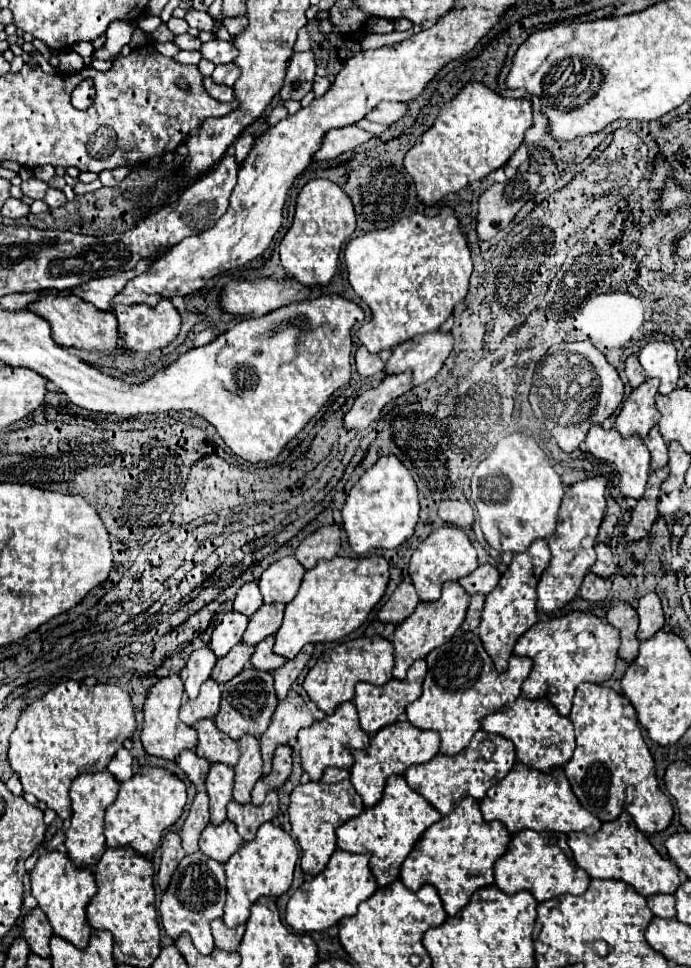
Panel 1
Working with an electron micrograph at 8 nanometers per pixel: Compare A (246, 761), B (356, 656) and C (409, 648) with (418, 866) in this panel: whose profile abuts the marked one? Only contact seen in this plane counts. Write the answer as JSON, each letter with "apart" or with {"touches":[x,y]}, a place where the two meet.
{"A":"apart","B":"apart","C":"apart"}

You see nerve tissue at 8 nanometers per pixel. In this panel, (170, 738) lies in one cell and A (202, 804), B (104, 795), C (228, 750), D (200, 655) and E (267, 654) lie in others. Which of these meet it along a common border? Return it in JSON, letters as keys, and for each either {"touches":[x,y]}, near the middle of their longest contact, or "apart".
{"A":"apart","B":"apart","C":{"touches":[196,736]},"D":{"touches":[183,686]},"E":"apart"}

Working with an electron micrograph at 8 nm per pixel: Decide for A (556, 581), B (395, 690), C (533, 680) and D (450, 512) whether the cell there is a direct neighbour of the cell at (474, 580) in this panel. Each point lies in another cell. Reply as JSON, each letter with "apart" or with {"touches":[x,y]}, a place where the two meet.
{"A":"apart","B":"apart","C":"apart","D":"apart"}

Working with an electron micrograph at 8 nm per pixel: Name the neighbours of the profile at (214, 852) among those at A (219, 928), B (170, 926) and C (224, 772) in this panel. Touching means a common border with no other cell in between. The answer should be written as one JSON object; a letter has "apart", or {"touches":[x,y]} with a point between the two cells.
{"A":"apart","B":{"touches":[210,857]},"C":{"touches":[218,823]}}

